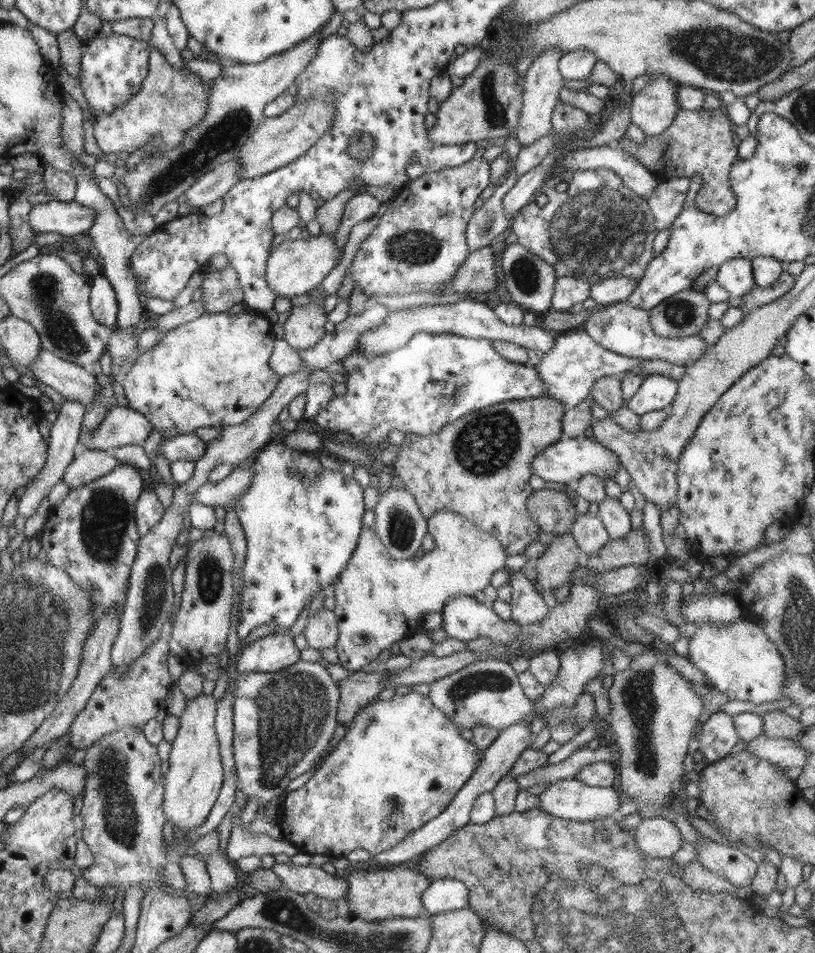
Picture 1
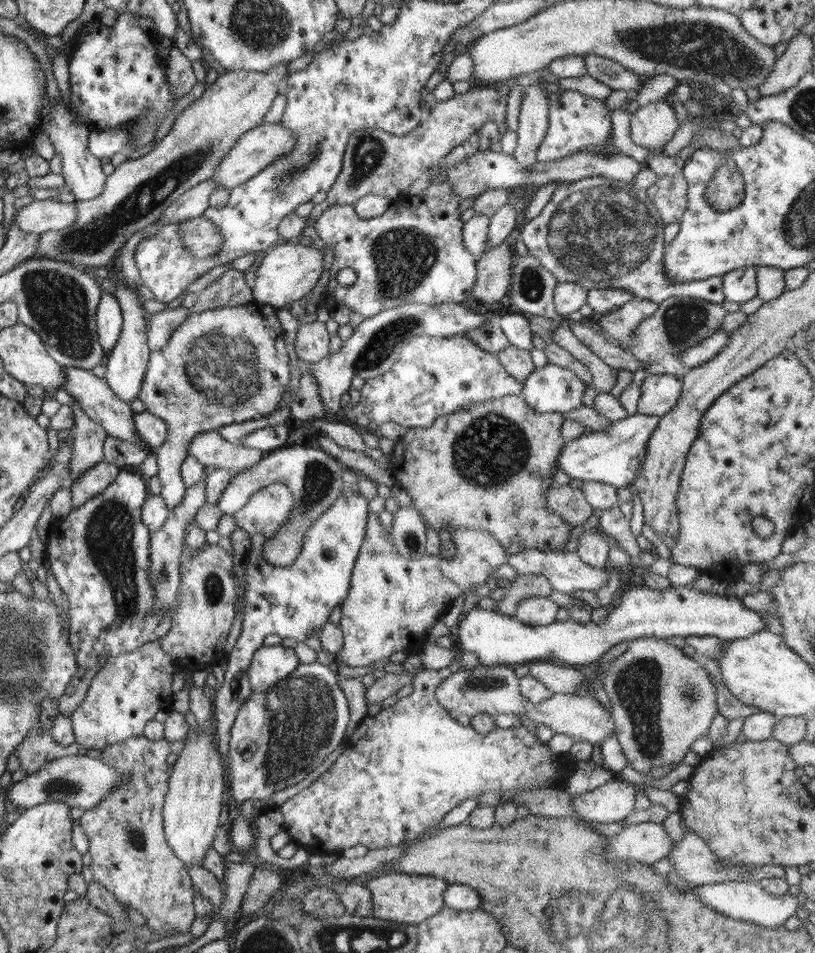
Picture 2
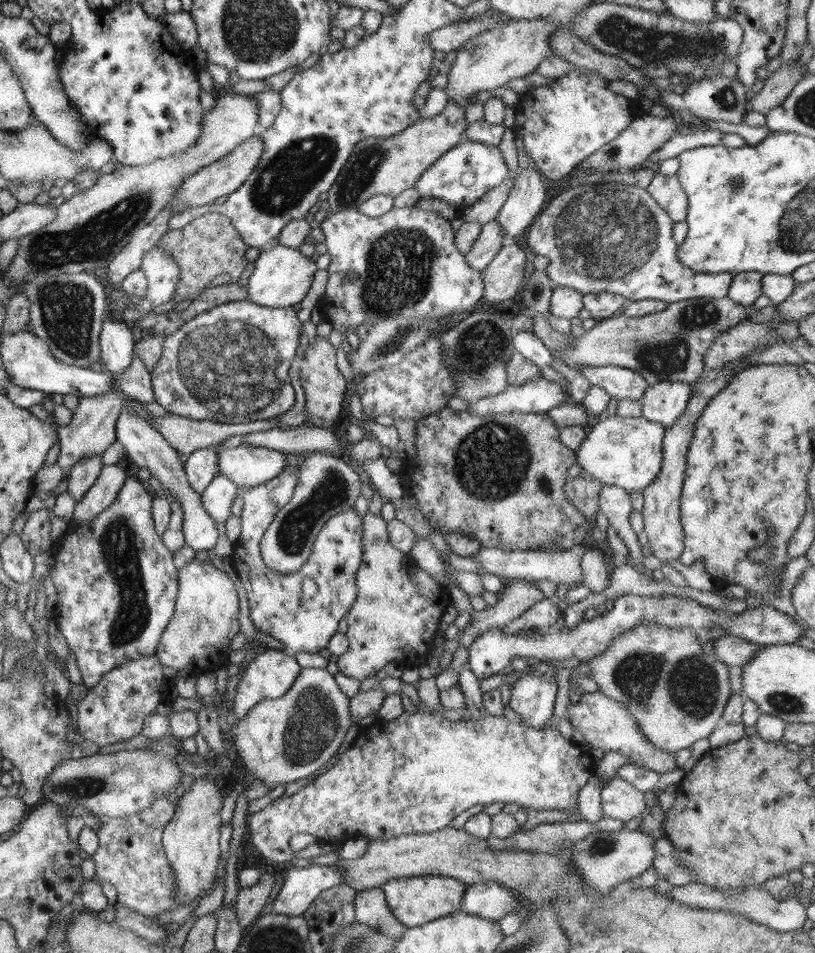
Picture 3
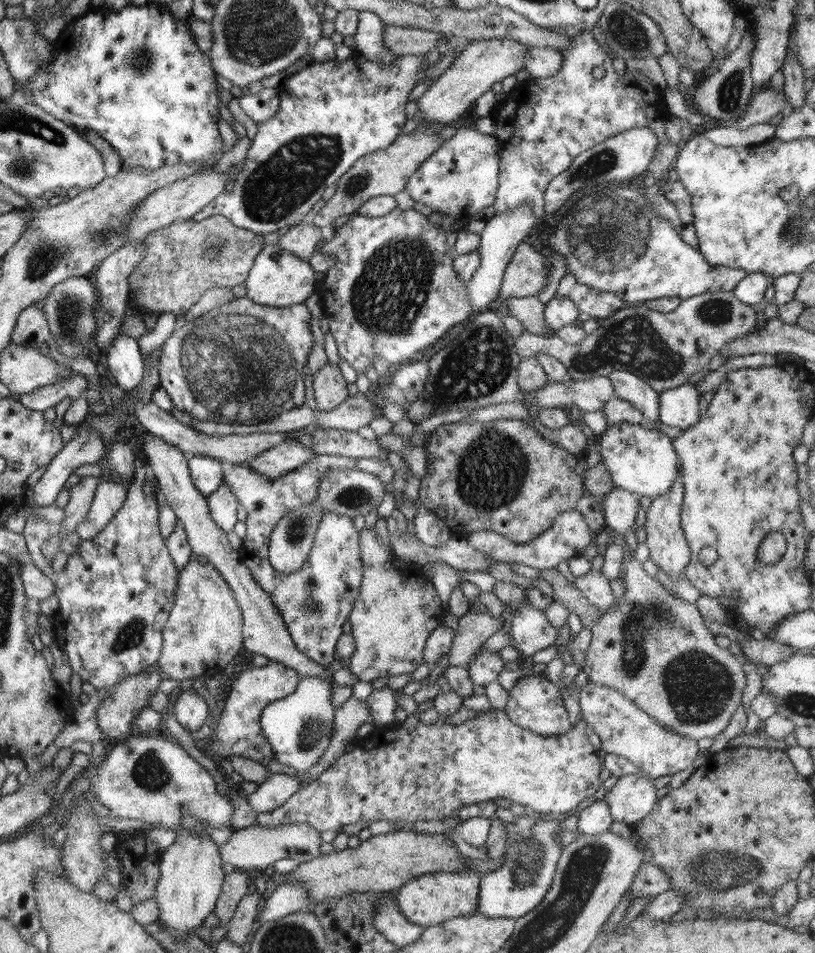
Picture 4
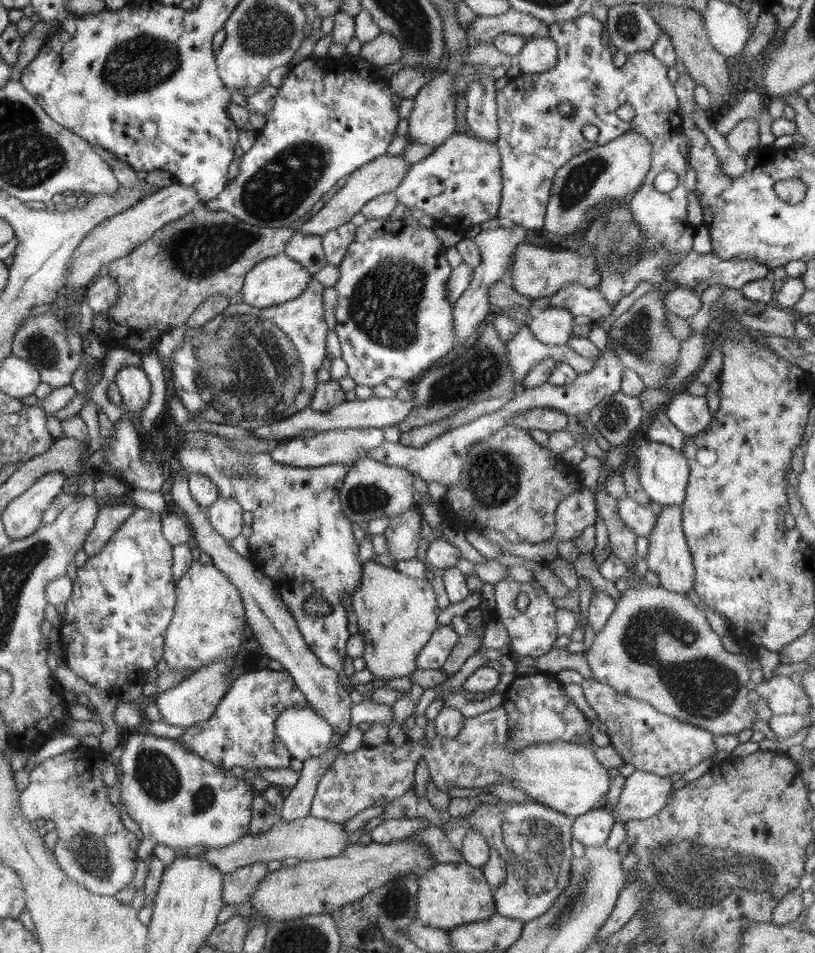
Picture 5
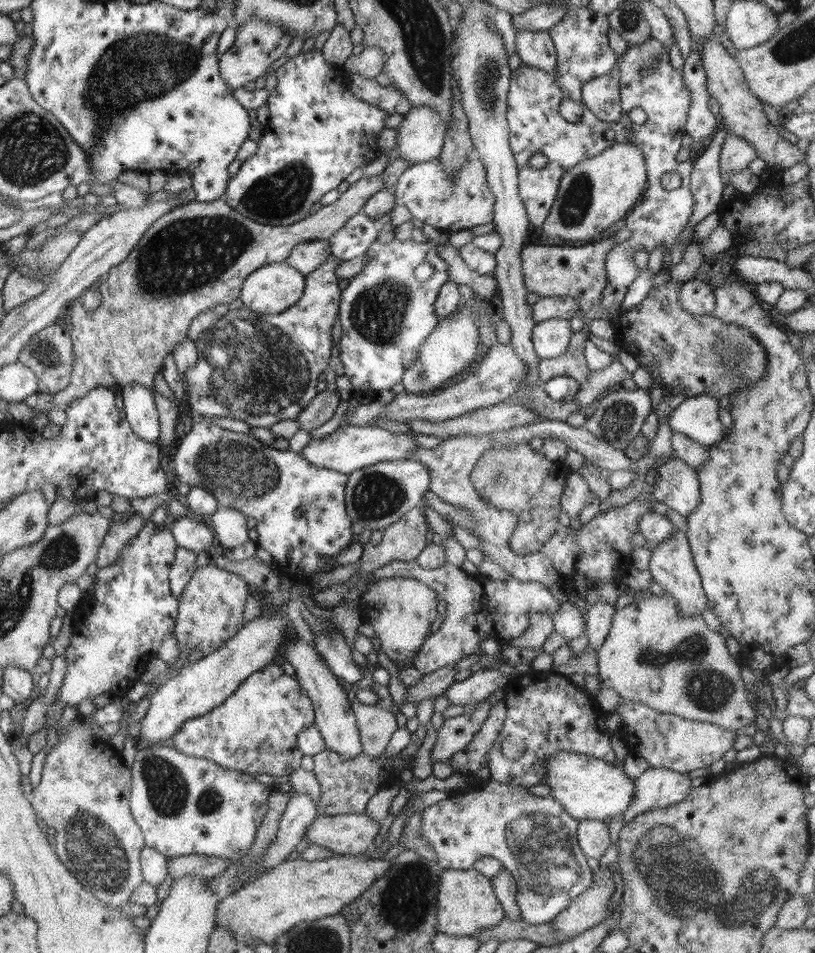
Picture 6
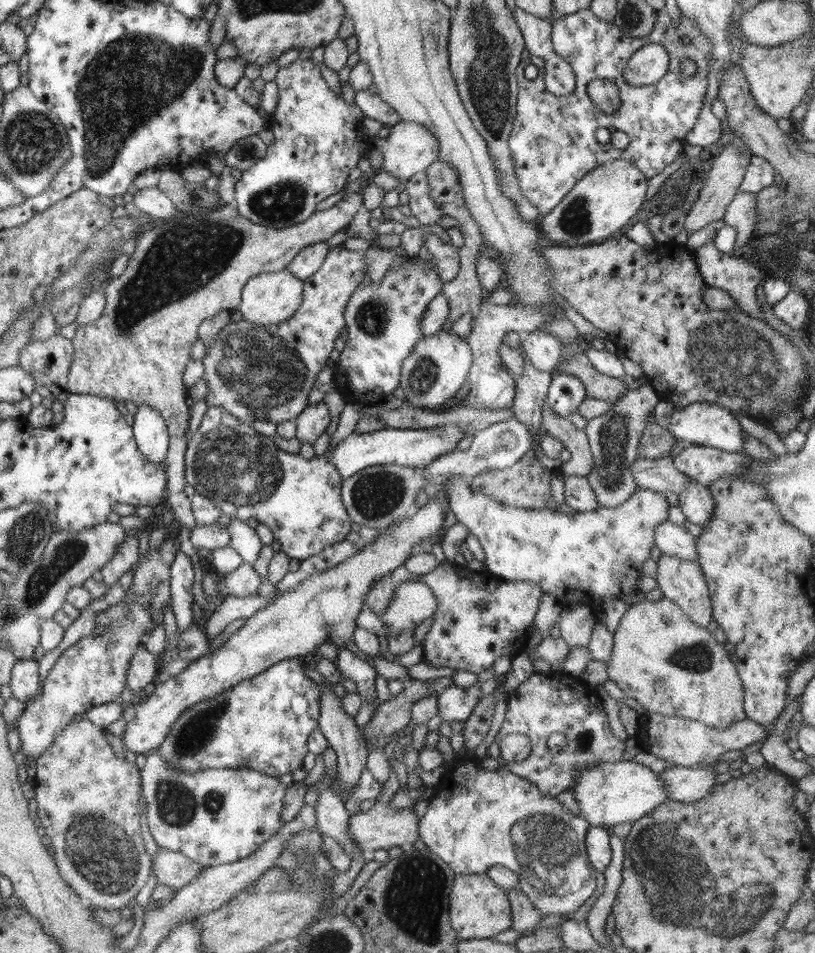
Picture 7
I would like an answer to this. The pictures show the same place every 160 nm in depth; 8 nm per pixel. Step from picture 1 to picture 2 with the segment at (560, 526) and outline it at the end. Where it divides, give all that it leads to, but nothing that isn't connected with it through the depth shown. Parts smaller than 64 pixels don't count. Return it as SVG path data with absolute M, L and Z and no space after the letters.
M569 485L552 487L546 498L546 505L564 519L564 523L577 527L585 525L597 510L592 508L584 497L584 490L571 488Z

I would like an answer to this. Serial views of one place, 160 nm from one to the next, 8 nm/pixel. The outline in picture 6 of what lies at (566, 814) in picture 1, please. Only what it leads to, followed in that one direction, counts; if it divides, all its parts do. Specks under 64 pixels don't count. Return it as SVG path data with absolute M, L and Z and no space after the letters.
M649 768L636 778L632 802L623 812L625 824L635 816L653 808L679 803L691 791L688 774L670 769Z

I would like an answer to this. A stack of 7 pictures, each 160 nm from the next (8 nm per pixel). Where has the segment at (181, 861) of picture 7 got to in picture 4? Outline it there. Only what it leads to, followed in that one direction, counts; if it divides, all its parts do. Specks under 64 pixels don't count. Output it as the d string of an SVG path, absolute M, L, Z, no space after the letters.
M293 822L277 828L254 824L234 830L228 842L219 847L219 853L224 863L233 864L237 870L268 873L271 865L280 858L292 858L304 863L320 856L321 833L304 822Z

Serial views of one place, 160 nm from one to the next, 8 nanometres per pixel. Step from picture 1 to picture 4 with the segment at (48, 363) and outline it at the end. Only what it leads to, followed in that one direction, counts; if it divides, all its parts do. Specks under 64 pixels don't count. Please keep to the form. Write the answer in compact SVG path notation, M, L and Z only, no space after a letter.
M140 433L140 438L142 438L142 444L139 447L144 455L143 460L149 464L156 480L158 480L156 489L164 494L166 505L173 508L173 512L184 528L190 549L197 555L206 557L208 563L220 572L220 575L233 590L236 602L243 614L243 648L262 654L270 661L282 663L303 677L322 677L330 681L333 684L332 702L335 710L342 706L348 698L352 697L352 687L335 683L332 678L332 669L326 669L298 650L298 646L292 641L292 635L288 633L284 618L274 606L271 596L260 588L257 581L250 575L248 565L242 562L239 552L230 545L227 534L214 523L207 498L193 484L187 463L188 458L185 454L178 447L164 442L161 438L150 433Z

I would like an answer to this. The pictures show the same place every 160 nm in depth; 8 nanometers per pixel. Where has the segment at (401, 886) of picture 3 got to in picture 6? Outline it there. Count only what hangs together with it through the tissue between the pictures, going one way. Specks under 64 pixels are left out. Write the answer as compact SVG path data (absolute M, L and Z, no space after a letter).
M474 868L468 870L444 869L441 872L437 893L436 918L440 933L450 936L474 936L485 928L496 926L505 917L491 879Z

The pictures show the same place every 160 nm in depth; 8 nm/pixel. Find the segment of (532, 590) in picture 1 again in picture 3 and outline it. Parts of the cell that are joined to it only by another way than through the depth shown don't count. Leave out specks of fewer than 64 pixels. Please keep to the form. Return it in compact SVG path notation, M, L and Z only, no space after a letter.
M542 599L535 602L528 610L525 610L515 620L512 620L502 632L506 636L514 636L514 634L532 628L553 629L557 627L557 621L561 618L562 610L560 606L554 604L550 599Z

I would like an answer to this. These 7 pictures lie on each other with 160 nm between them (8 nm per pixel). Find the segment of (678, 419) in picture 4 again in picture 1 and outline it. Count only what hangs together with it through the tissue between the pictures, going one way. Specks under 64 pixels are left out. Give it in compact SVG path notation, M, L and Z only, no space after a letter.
M646 375L636 394L624 405L638 415L652 410L667 410L676 396L677 386L678 381L667 376Z

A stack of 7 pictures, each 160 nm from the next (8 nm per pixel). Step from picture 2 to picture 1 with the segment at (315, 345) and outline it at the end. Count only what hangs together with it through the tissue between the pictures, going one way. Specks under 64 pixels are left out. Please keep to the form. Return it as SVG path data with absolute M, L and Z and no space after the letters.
M311 300L307 305L294 305L283 324L283 338L298 351L310 350L326 334L327 331L324 329L326 321L327 314L324 312L324 306L318 305L316 300Z

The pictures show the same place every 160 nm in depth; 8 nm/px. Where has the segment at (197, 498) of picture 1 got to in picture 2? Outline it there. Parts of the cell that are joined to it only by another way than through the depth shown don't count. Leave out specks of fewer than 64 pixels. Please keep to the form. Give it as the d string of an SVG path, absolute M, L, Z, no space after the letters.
M285 446L270 452L269 456L260 459L259 463L231 476L228 486L220 494L217 507L223 515L240 511L244 506L246 496L257 491L263 482L280 483L288 487L293 500L290 517L284 525L280 525L278 533L272 535L272 539L264 543L262 556L273 567L292 567L302 552L302 543L308 528L314 525L316 520L330 507L334 506L334 502L342 496L344 488L349 488L348 484L342 480L344 470L346 470L345 465L326 454L322 449L314 449L310 446Z

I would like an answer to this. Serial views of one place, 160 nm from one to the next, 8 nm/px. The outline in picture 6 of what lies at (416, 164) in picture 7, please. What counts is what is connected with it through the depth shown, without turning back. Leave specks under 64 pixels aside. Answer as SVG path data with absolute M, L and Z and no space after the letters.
M416 105L403 116L397 131L392 158L402 158L411 165L440 157L447 124L433 108Z

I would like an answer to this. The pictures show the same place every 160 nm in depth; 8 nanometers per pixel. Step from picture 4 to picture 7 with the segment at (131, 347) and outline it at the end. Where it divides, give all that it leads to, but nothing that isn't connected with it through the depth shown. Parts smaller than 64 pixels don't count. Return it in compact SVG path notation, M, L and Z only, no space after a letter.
M140 405L134 414L134 423L131 427L140 452L151 463L166 468L169 434L160 413L148 405Z

